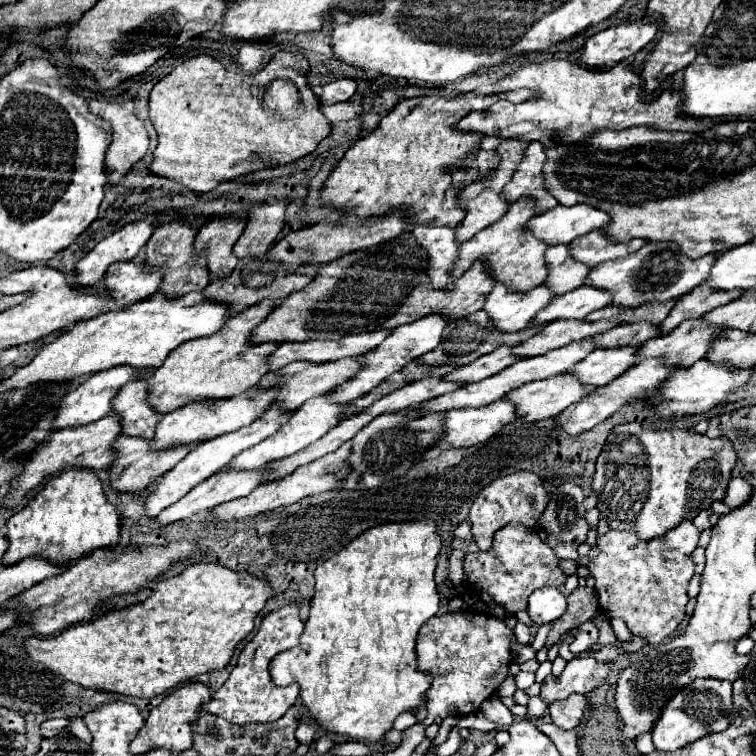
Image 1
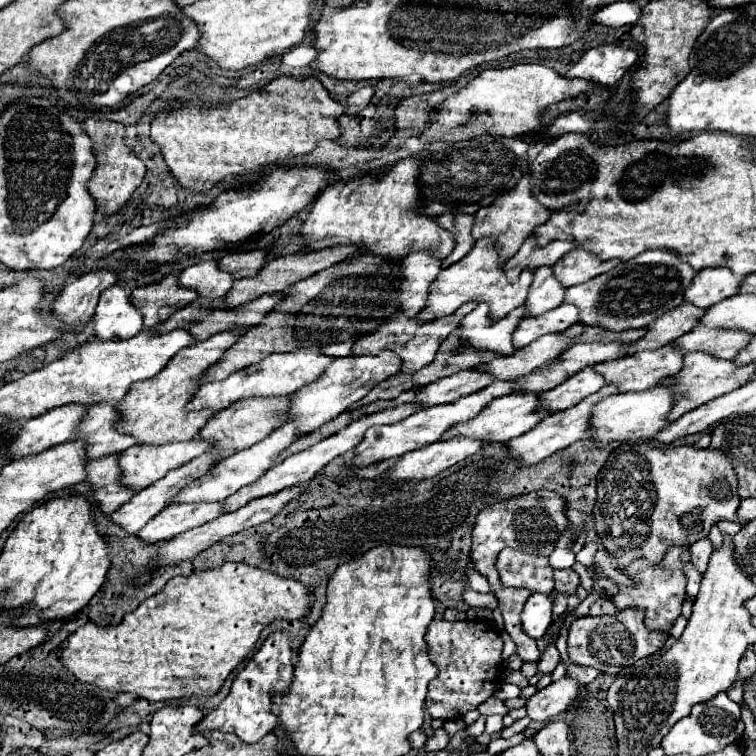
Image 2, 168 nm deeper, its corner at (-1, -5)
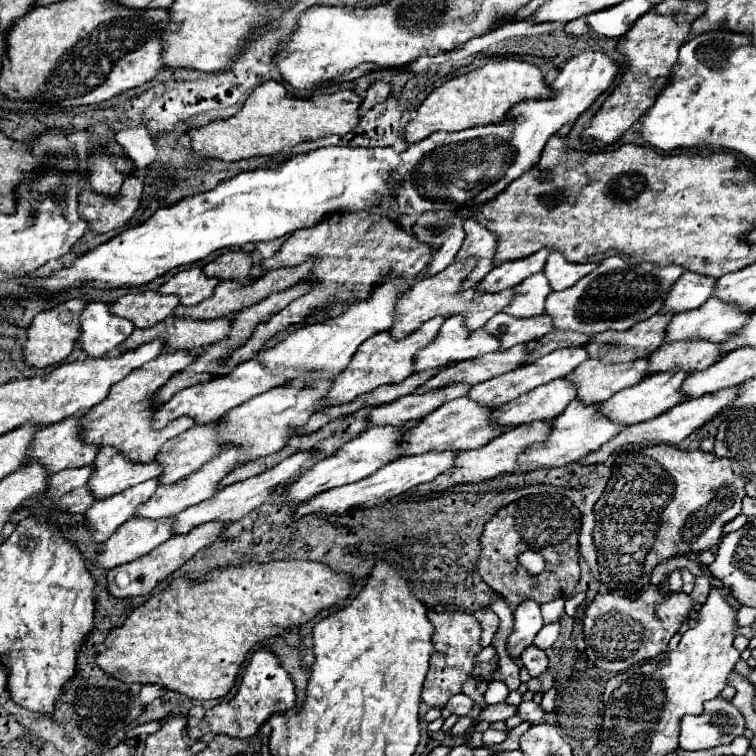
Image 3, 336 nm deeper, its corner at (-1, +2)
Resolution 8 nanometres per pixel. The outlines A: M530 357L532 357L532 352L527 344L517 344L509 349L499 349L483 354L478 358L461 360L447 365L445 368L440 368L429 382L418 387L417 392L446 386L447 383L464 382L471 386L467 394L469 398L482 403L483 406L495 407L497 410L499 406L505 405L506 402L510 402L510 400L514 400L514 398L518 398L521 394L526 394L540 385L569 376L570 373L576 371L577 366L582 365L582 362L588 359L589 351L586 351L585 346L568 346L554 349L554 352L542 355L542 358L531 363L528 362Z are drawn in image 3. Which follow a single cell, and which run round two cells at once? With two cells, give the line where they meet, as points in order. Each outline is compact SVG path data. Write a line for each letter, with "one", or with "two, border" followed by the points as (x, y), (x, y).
A: two, border (528, 362), (519, 365), (509, 372), (479, 381), (471, 387)

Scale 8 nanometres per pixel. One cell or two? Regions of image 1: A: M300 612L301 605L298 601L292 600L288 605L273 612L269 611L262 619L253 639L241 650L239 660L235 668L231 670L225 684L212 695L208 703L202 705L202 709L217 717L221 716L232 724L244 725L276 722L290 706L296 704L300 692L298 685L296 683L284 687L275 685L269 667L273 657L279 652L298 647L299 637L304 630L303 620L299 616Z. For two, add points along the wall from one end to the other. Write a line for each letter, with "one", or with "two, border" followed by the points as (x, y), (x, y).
A: one

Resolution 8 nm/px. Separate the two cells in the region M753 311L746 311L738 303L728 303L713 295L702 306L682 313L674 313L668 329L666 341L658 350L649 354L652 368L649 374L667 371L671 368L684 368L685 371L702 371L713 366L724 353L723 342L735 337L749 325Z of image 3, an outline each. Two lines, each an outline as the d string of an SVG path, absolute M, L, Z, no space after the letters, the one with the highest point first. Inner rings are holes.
M713 295L702 306L682 313L674 313L665 342L706 338L712 342L725 342L749 325L753 311L746 311L738 303L728 303Z
M706 338L665 342L653 354L649 354L648 357L652 360L649 374L671 368L684 368L685 371L706 370L718 362L723 353L722 342L712 342Z

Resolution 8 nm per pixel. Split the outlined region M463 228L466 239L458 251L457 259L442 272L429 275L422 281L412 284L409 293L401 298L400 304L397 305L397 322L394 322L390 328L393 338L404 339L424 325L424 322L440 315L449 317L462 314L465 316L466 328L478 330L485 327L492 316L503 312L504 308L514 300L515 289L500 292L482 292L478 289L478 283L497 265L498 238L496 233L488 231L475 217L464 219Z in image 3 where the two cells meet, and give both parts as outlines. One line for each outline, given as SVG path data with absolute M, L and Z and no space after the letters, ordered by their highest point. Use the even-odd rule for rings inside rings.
M471 217L463 220L463 228L466 233L457 258L475 257L477 262L470 276L464 281L465 287L478 284L497 265L498 238L496 233L478 222L477 218Z
M475 257L457 258L442 272L429 275L422 281L412 284L412 289L405 294L405 297L401 298L400 304L397 305L397 322L394 322L392 328L390 328L392 337L404 339L424 325L424 322L440 315L449 317L462 314L465 316L466 328L468 330L478 330L485 327L492 316L503 312L504 308L514 300L515 289L482 292L478 289L478 284L474 284L472 287L464 286L464 281L469 278L476 262Z

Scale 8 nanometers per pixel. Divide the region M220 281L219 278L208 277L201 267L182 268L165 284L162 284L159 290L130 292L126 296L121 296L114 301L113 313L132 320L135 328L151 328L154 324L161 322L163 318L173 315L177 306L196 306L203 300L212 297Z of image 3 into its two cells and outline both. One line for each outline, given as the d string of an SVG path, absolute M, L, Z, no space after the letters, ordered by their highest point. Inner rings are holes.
M201 267L182 268L159 288L164 294L179 296L180 305L196 306L214 295L219 278L208 277Z
M159 290L130 292L114 301L113 313L134 322L135 328L151 328L174 314L180 305L179 296Z

